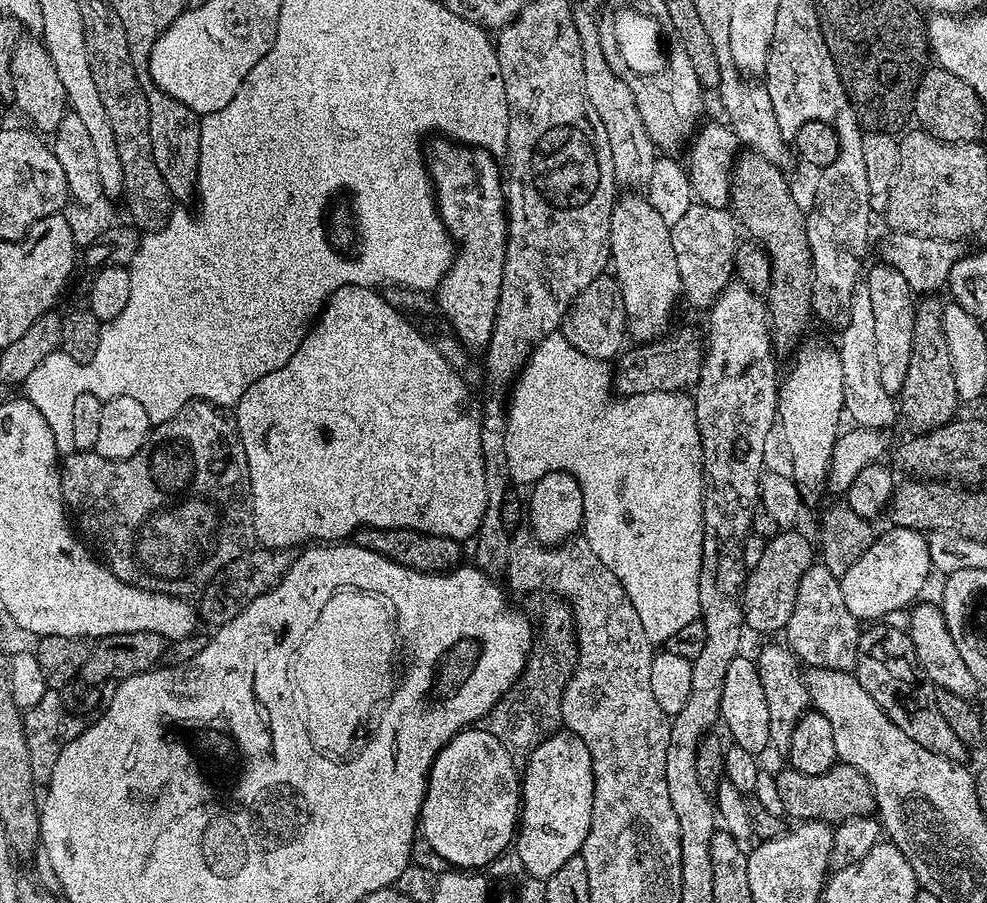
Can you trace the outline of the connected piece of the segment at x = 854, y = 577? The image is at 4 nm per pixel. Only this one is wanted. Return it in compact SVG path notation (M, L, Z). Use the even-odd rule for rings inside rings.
M889 527L882 536L877 535L862 557L840 577L840 589L850 614L861 622L874 622L892 611L907 609L917 601L929 574L932 559L927 537L915 528Z

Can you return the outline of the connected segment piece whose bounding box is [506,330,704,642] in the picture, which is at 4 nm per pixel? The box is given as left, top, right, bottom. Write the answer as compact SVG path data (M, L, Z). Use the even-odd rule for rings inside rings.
M563 331L551 332L537 344L511 389L506 458L515 483L531 486L551 472L569 472L580 483L584 507L582 532L588 535L586 543L622 582L638 618L642 618L646 638L666 642L670 634L682 630L682 626L690 626L700 614L698 578L704 541L700 434L693 430L693 413L684 412L683 395L612 400L609 381L608 384L604 381L600 368L603 367L594 366L590 357L577 350Z

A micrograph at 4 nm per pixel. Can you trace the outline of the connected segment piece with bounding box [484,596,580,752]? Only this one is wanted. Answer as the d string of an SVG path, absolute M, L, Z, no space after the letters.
M550 596L545 600L547 601L542 608L542 632L540 634L539 631L538 634L539 639L541 636L543 641L537 641L533 645L522 675L516 680L511 690L507 691L503 698L491 708L484 720L484 728L492 736L496 736L505 747L516 752L518 750L529 752L541 744L546 737L559 731L563 723L561 718L561 696L580 660L579 645L575 639L575 615L571 605L560 596Z

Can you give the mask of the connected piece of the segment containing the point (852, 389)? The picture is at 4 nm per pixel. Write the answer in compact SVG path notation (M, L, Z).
M857 287L850 306L850 324L839 333L838 351L842 362L842 386L844 387L844 412L852 415L861 428L888 430L898 420L898 404L893 393L882 386L878 378L878 354L874 347L874 309L870 306L870 290Z

